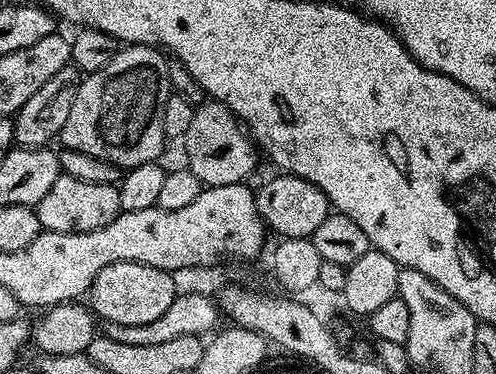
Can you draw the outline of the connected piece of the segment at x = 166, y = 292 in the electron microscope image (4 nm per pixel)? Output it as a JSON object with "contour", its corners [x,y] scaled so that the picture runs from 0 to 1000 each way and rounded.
{"contour":[[[234,701],[216,706],[208,727],[188,741],[188,765],[175,789],[177,816],[206,864],[304,866],[353,802],[361,767],[347,730],[304,706]]]}

